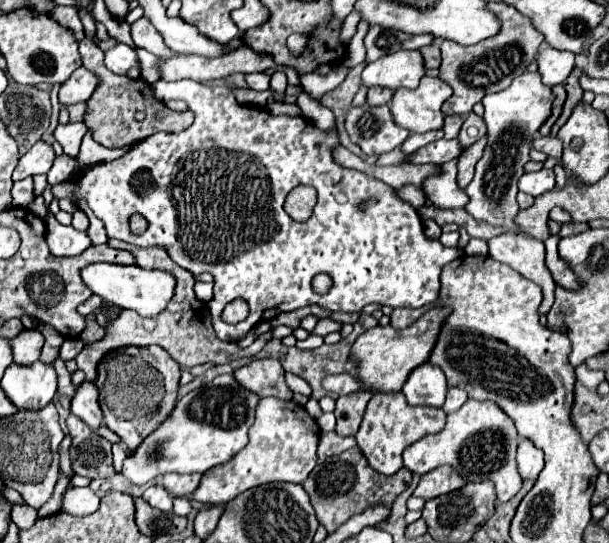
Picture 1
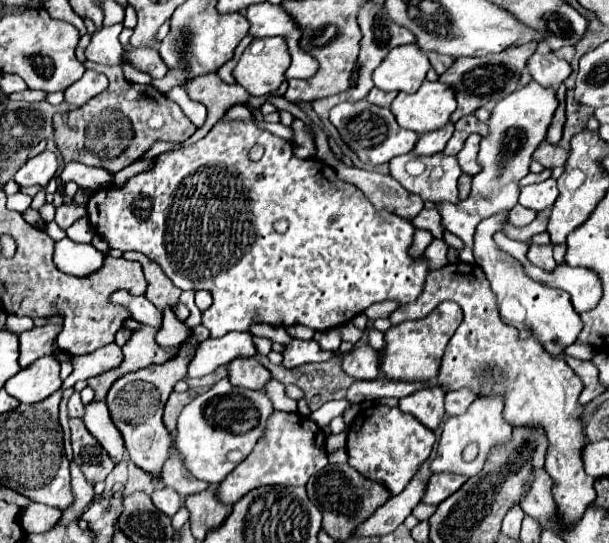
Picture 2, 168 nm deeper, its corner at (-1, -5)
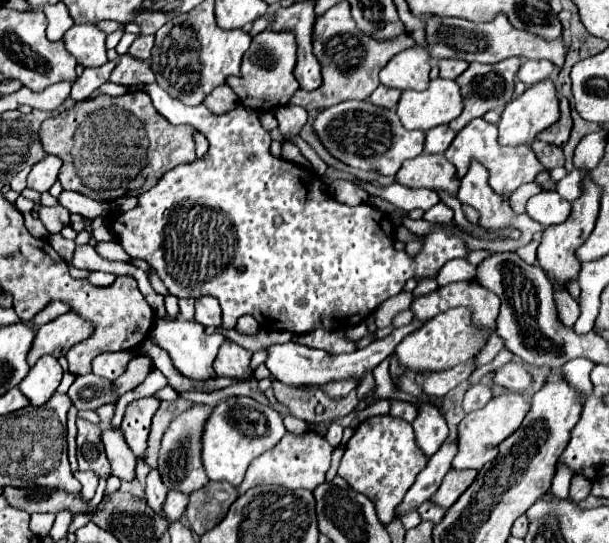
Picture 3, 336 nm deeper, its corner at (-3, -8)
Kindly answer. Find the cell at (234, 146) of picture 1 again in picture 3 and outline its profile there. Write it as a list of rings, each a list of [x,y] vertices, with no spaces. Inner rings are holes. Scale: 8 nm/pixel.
[[[149,83],[145,85],[145,93],[151,97],[151,103],[153,107],[163,115],[167,117],[167,121],[173,125],[189,124],[193,125],[195,129],[199,129],[201,133],[205,133],[205,137],[209,139],[209,153],[203,157],[203,159],[197,159],[189,165],[179,165],[177,169],[171,169],[169,173],[165,173],[159,181],[157,187],[149,189],[147,193],[139,195],[139,207],[135,207],[133,211],[127,211],[127,213],[121,213],[113,219],[111,227],[115,231],[115,235],[119,237],[121,241],[121,247],[133,257],[133,259],[145,259],[155,271],[157,275],[161,277],[161,281],[165,283],[167,291],[175,297],[199,297],[199,295],[213,295],[219,299],[221,303],[221,309],[223,309],[223,329],[233,329],[237,319],[241,315],[253,315],[257,319],[257,323],[265,329],[271,329],[271,331],[291,331],[291,333],[309,333],[313,329],[345,329],[347,327],[355,327],[359,325],[367,315],[371,315],[377,305],[381,301],[387,301],[389,297],[395,297],[401,293],[401,289],[405,287],[405,283],[411,279],[411,277],[421,277],[421,281],[425,277],[433,277],[437,275],[437,271],[451,259],[465,259],[469,249],[463,241],[463,237],[455,235],[447,225],[435,225],[431,231],[423,233],[421,235],[421,251],[415,256],[409,255],[405,250],[393,249],[393,225],[389,221],[389,217],[385,213],[381,213],[379,209],[367,205],[367,203],[361,203],[357,207],[347,207],[345,203],[339,203],[335,201],[333,197],[329,197],[323,189],[323,183],[321,179],[317,179],[313,173],[289,163],[289,161],[283,161],[283,159],[275,159],[271,153],[269,153],[269,145],[271,145],[271,135],[261,127],[259,123],[259,117],[253,109],[247,109],[243,105],[239,105],[237,109],[229,111],[229,113],[223,113],[223,115],[215,115],[211,113],[205,105],[197,105],[197,107],[187,107],[183,105],[179,99],[173,99],[169,97],[157,83]],[[253,155],[253,161],[249,159]],[[275,217],[283,217],[283,223],[281,225],[275,225]],[[311,223],[311,225],[309,225]],[[355,229],[355,231],[353,231]],[[237,265],[243,265],[245,271],[239,273],[237,271]],[[361,265],[367,265],[369,269],[361,269]]]

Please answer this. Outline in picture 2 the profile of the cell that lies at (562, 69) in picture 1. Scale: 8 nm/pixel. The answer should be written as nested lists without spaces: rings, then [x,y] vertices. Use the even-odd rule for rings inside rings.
[[[535,52],[529,58],[527,68],[529,68],[533,80],[539,82],[545,88],[565,82],[571,76],[571,72],[573,72],[569,62],[563,60],[563,58],[557,58],[553,52],[545,52],[545,54]]]

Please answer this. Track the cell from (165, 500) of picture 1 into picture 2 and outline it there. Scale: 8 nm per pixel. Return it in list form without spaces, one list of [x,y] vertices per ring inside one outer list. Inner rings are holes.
[[[157,488],[151,494],[151,500],[167,516],[173,516],[181,508],[181,504],[183,504],[181,496],[175,490],[171,490],[171,488]]]

